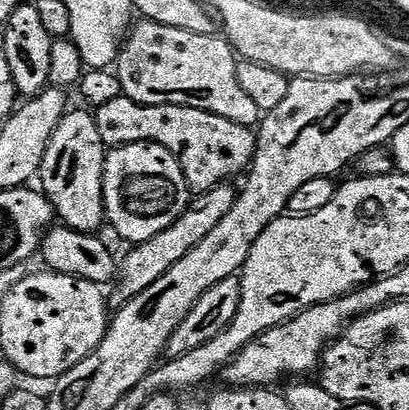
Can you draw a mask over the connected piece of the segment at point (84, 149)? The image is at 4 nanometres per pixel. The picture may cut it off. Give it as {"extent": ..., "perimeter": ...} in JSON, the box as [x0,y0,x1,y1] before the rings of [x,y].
{"extent":[39,111,107,233],"perimeter":[[[66,111],[65,117],[47,146],[47,154],[39,173],[40,191],[53,203],[56,217],[64,227],[74,232],[100,233],[101,223],[106,223],[103,174],[107,149],[103,138],[99,138],[99,126],[95,126],[93,112]]]}

